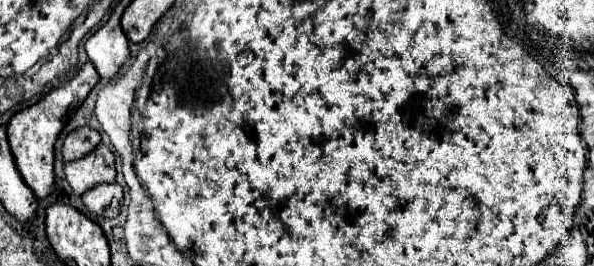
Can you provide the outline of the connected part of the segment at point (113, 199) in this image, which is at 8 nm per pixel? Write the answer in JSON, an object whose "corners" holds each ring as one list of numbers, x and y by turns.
{"corners":[[114,182,114,184,98,184,90,190,86,190,82,194,82,200,86,204,86,208,94,214,100,216,116,216,120,210,120,202,122,202,122,188]]}

